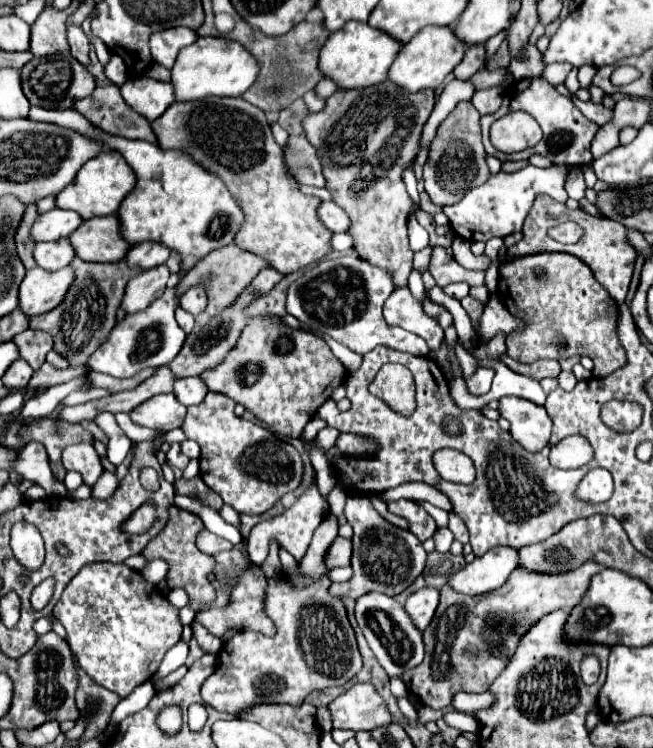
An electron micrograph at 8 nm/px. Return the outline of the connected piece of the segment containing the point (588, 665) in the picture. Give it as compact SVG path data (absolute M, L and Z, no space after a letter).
M585 656L581 658L581 678L585 684L595 684L599 678L599 658Z

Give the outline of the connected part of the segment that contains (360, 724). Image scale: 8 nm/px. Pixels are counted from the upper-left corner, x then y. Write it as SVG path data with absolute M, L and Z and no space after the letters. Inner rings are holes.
M371 682L353 684L329 704L329 710L333 716L333 728L345 728L353 732L371 732L393 722L385 700L377 694Z

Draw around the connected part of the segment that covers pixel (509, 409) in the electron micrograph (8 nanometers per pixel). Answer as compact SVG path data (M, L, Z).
M505 396L499 400L499 414L511 422L511 436L529 452L539 452L549 444L551 418L543 406L525 398Z

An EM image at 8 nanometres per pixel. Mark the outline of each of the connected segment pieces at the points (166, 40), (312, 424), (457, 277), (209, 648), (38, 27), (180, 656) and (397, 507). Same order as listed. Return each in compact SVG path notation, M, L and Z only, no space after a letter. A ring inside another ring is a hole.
M169 28L151 36L151 54L157 64L165 68L173 68L175 58L181 48L193 44L197 40L197 32L191 28Z
M315 416L314 419L311 419L303 430L301 439L304 441L310 441L318 434L318 432L327 426L326 422L319 417Z
M433 248L433 256L431 256L431 264L429 264L429 272L435 278L437 286L445 288L447 284L453 282L467 282L469 286L481 286L485 282L485 271L463 270L453 256L449 256L445 252L445 248Z
M193 622L191 628L193 628L193 634L197 636L197 640L199 640L199 644L201 644L201 648L205 652L219 652L219 648L221 648L221 640L219 638L209 634L199 622Z
M72 2L67 10L63 11L47 8L41 12L41 16L31 26L33 56L51 56L51 54L69 52L65 22L75 12L79 4L80 2Z
M179 640L169 652L166 652L155 678L163 678L163 676L171 674L175 668L181 667L181 664L185 664L187 652L189 652L189 644L185 640Z
M399 499L388 505L389 512L401 516L408 521L409 530L421 542L432 538L438 527L434 518L429 515L417 502L409 499Z

